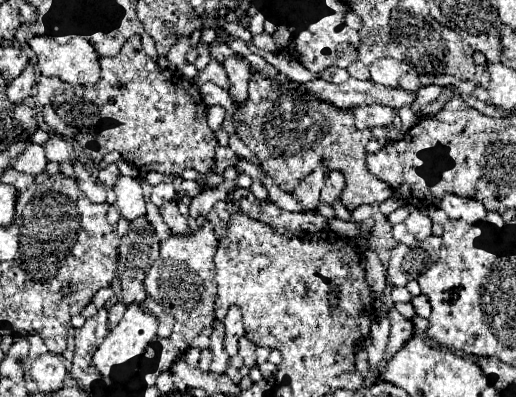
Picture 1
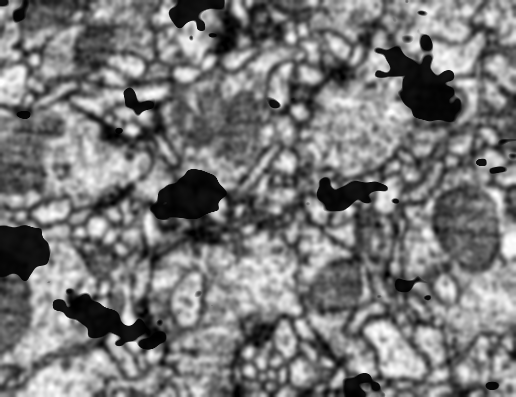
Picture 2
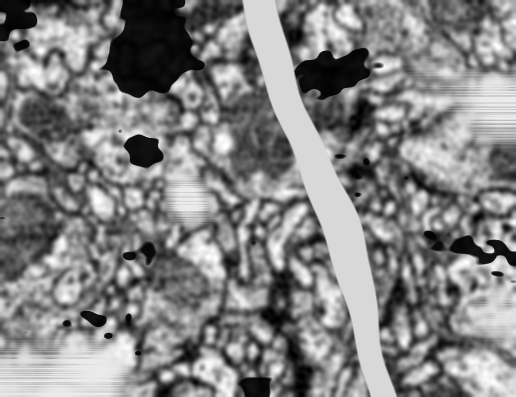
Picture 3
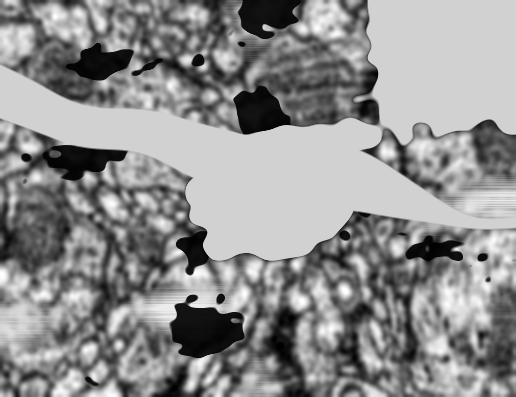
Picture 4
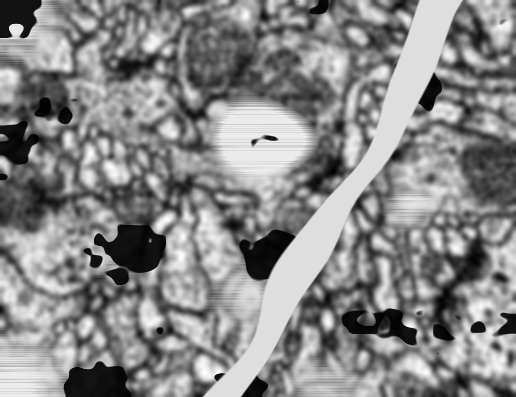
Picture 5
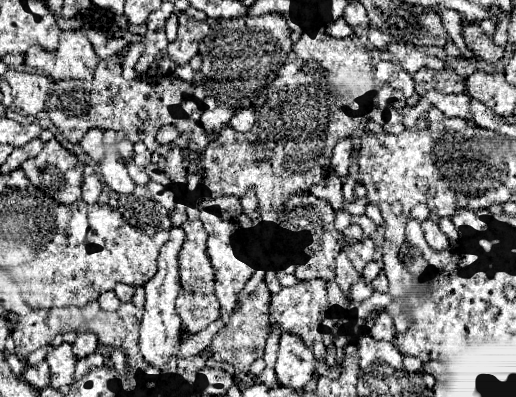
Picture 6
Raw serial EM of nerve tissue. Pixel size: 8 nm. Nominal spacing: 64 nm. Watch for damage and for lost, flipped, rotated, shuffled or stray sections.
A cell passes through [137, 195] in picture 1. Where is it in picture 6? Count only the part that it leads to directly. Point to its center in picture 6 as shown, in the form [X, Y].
[114, 168]

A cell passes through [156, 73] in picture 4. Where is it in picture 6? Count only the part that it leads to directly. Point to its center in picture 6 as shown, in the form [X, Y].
[109, 101]

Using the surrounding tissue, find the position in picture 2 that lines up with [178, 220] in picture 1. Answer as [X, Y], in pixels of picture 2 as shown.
[337, 220]

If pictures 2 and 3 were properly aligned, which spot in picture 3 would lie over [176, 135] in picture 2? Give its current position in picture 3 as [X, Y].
[338, 137]

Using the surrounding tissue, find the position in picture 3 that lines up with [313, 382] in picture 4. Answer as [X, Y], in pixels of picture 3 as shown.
[321, 358]

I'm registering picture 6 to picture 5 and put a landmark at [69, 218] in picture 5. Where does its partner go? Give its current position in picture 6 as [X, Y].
[74, 229]

